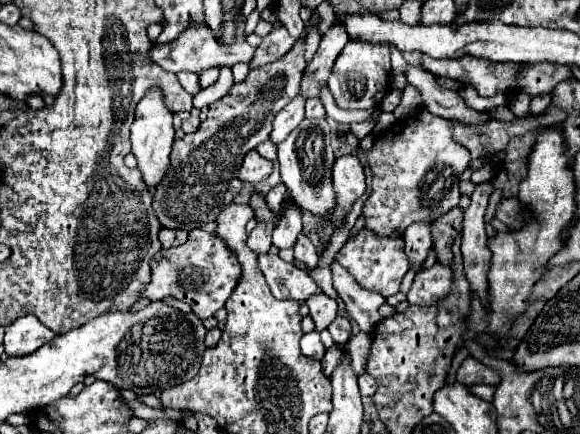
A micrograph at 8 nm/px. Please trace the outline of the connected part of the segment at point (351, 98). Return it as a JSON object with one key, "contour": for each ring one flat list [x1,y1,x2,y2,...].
{"contour":[[349,41,339,53,339,57,335,59,335,65,329,77,329,91,333,93,335,103,341,109,371,109,381,103,387,89,391,89,389,47]]}

